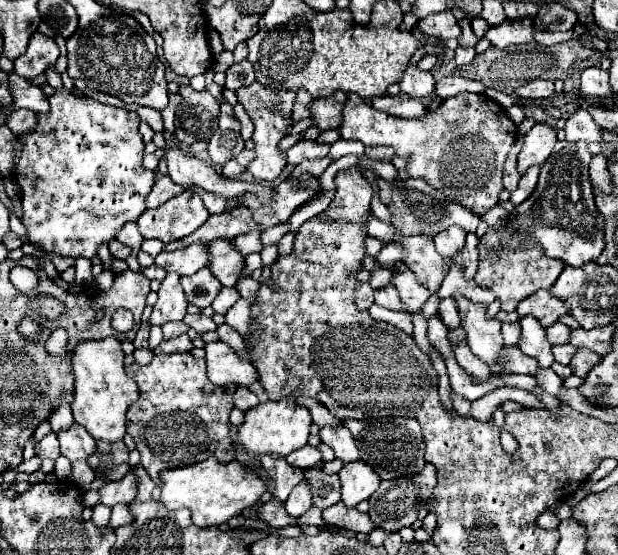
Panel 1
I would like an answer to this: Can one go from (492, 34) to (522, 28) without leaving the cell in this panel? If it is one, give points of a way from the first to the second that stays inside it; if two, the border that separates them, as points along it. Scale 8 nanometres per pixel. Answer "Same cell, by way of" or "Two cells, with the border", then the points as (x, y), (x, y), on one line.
Same cell, by way of (507, 36)

